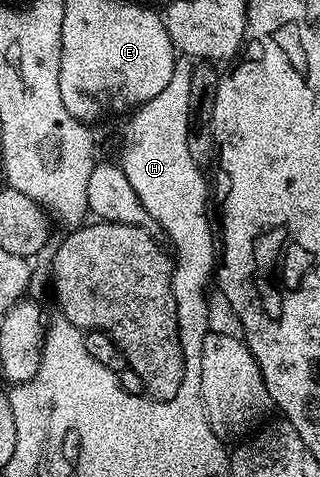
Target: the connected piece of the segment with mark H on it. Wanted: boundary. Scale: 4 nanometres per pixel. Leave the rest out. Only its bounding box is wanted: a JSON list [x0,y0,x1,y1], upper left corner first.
[119,56,217,357]

